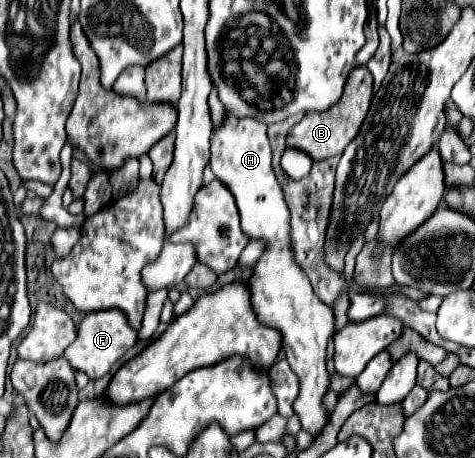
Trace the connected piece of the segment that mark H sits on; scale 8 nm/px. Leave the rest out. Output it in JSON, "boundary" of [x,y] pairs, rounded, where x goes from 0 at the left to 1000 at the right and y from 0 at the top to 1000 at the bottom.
{"boundary":[[[482,249],[444,297],[440,362],[495,428],[507,467],[507,498],[516,511],[558,533],[558,546],[533,585],[533,603],[524,607],[533,681],[549,707],[592,721],[604,790],[634,834],[634,856],[617,891],[629,904],[638,939],[672,948],[693,913],[693,900],[676,886],[676,869],[693,847],[684,764],[693,738],[705,725],[705,677],[667,651],[638,581],[621,568],[608,480],[613,459],[571,362],[562,275],[537,258],[499,258]]]}

